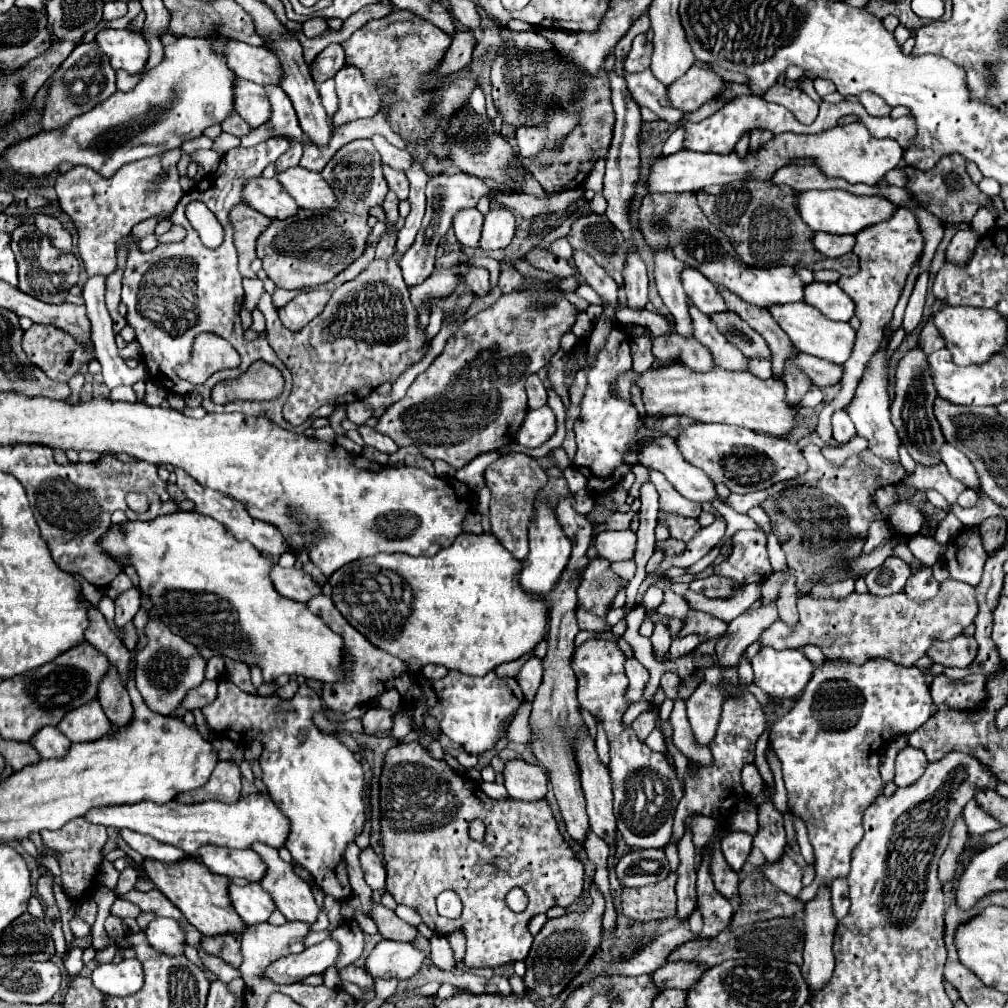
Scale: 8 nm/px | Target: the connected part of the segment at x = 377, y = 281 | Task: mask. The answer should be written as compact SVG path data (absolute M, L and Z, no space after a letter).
M395 256L387 260L373 260L363 274L339 286L331 296L329 304L325 306L325 310L299 332L291 332L281 324L271 294L265 292L257 308L263 312L267 320L265 338L269 346L273 346L277 356L293 374L293 388L287 404L283 406L283 418L293 426L303 424L323 404L333 404L333 406L351 404L357 400L365 400L377 386L385 382L393 384L407 368L421 362L427 354L427 348L431 346L431 342L425 340L425 330L419 330L415 322L415 306L411 306L409 288L403 282L401 268Z

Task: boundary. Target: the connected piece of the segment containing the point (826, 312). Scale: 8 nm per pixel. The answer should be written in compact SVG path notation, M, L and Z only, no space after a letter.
M811 282L803 288L805 302L815 306L823 316L831 320L845 320L849 322L855 314L853 300L837 286L825 282Z

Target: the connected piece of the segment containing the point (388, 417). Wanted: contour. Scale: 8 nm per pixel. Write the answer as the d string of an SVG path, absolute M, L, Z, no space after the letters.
M527 278L535 288L525 292L503 294L493 306L469 318L455 334L447 340L445 350L433 360L433 364L419 374L407 388L405 398L389 406L375 430L387 434L397 446L417 446L417 450L429 460L445 460L455 468L463 468L475 456L491 450L501 450L503 446L515 442L515 434L527 416L527 396L525 396L525 374L539 372L549 364L551 356L559 350L561 336L571 330L579 310L565 298L557 298L547 308L535 308L533 296L551 288L549 282Z

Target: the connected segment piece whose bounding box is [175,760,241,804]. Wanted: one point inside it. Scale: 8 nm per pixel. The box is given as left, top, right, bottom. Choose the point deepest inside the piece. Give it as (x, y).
(224, 785)

